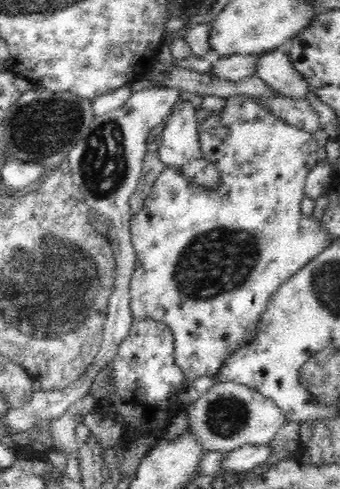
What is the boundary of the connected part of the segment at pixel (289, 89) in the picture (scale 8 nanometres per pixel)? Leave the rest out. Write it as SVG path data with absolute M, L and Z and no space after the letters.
M287 44L264 52L257 62L256 76L280 95L295 99L306 99L309 82L296 72L292 62L288 60Z

